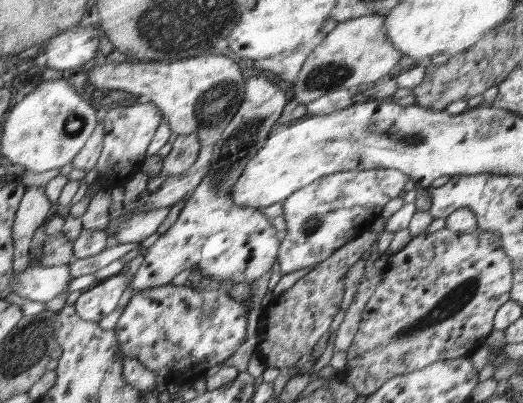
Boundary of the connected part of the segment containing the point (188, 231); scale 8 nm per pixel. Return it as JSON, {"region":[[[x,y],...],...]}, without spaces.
{"region":[[[261,74],[256,75],[247,81],[241,109],[214,146],[212,170],[194,189],[176,222],[144,255],[144,261],[130,283],[134,291],[166,285],[182,270],[200,270],[203,276],[211,276],[215,282],[231,280],[252,284],[276,262],[276,254],[280,251],[273,224],[260,209],[235,206],[229,196],[234,181],[242,176],[250,159],[269,139],[272,124],[280,118],[282,108],[288,102],[282,88]]]}

